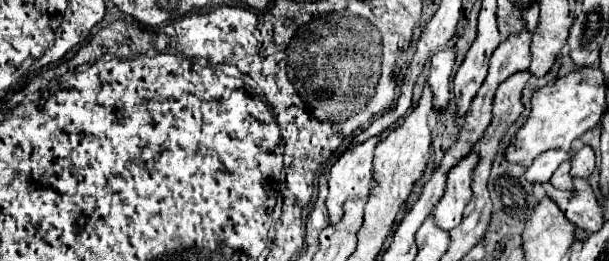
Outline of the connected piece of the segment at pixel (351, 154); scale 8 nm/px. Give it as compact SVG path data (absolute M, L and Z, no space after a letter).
M379 136L369 138L363 144L351 146L333 164L329 174L329 196L327 196L331 224L337 224L341 220L343 204L349 198L359 198L369 194L369 188L373 182L371 160L373 160L377 142L379 142Z

